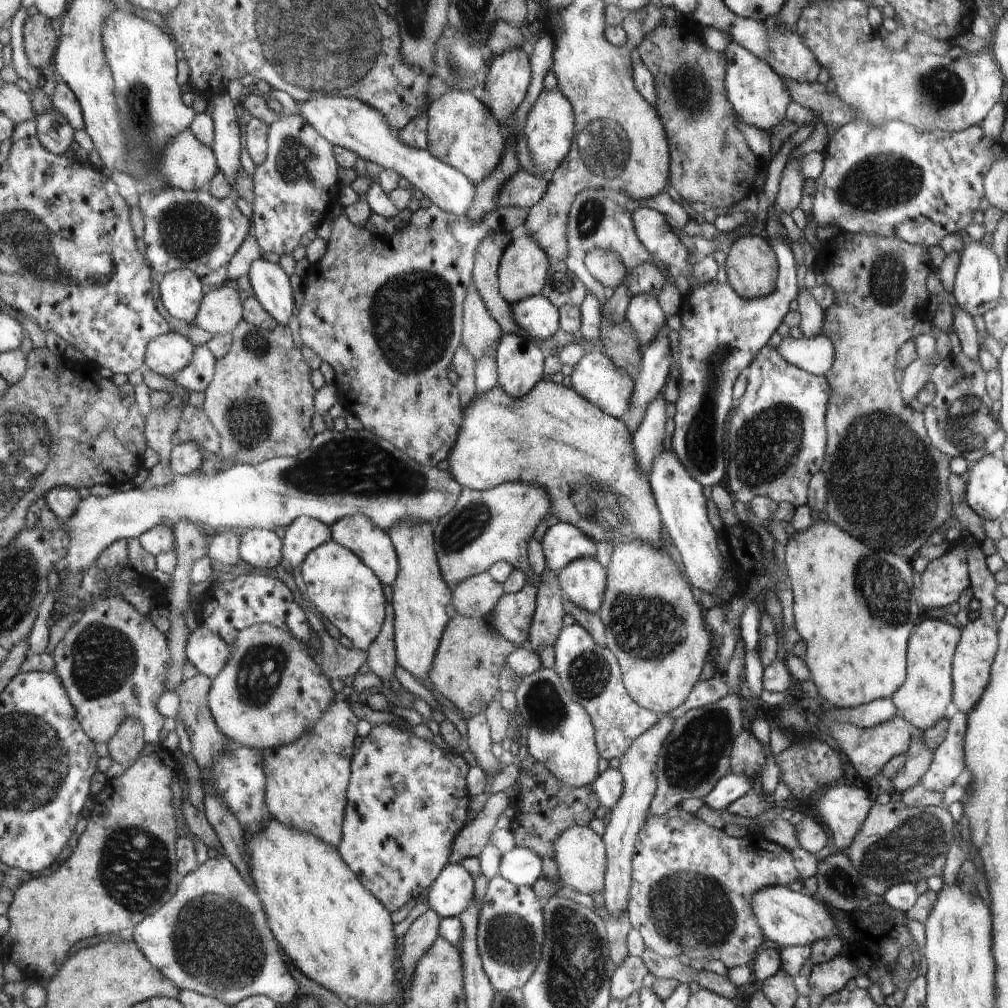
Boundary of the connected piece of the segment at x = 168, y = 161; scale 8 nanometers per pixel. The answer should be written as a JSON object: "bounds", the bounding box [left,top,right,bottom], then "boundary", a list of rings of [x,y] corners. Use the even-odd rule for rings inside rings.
{"bounds":[162,128,220,192],"boundary":[[[186,128],[176,138],[172,138],[162,156],[162,174],[170,187],[183,188],[188,192],[193,190],[210,191],[212,180],[220,172],[218,157],[213,147],[202,142],[192,128]]]}

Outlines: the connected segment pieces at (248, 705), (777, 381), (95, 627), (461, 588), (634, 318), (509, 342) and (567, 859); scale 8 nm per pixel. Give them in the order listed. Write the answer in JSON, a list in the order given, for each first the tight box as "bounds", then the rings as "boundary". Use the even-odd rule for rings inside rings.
[{"bounds":[209,623,336,751],"boundary":[[[268,623],[255,624],[240,634],[236,644],[231,646],[231,651],[232,656],[226,668],[214,679],[209,703],[224,734],[242,746],[259,751],[288,746],[313,729],[332,702],[335,702],[336,694],[320,666],[312,660],[308,646],[296,640],[288,630]]]},{"bounds":[725,343,830,507],"boundary":[[[769,343],[760,350],[755,360],[748,366],[748,372],[746,390],[737,400],[737,407],[732,415],[731,430],[729,434],[728,478],[726,479],[725,485],[730,489],[730,492],[732,492],[732,496],[744,504],[747,504],[752,498],[758,496],[766,496],[776,503],[790,502],[790,504],[794,504],[796,507],[807,504],[812,477],[820,471],[820,466],[822,466],[822,462],[824,462],[824,450],[826,450],[827,436],[825,418],[826,407],[828,406],[828,399],[830,398],[830,384],[828,384],[826,377],[808,374],[808,371],[802,370],[802,368],[798,366],[788,364],[788,362],[778,354],[778,348],[772,347]]]},{"bounds":[55,596,172,744],"boundary":[[[122,596],[102,598],[88,612],[83,612],[65,637],[59,642],[55,652],[58,674],[63,678],[71,700],[75,703],[84,730],[96,744],[109,742],[119,733],[120,727],[130,718],[142,720],[146,728],[147,742],[158,744],[166,733],[166,717],[160,712],[159,702],[164,696],[166,682],[172,666],[170,639],[154,620],[142,614],[137,606]]]},{"bounds":[452,572,506,618],"boundary":[[[488,572],[462,580],[452,588],[452,606],[458,614],[480,618],[492,614],[506,591]]]},{"bounds":[625,294,667,347],"boundary":[[[634,294],[630,297],[625,318],[644,347],[660,334],[667,321],[657,296],[652,294]]]},{"bounds":[496,333,544,398],"boundary":[[[503,333],[496,349],[498,386],[514,398],[530,393],[542,378],[544,354],[540,343],[522,335]]]},{"bounds":[555,826,607,896],"boundary":[[[571,826],[555,842],[555,854],[559,865],[559,883],[572,886],[574,890],[593,896],[604,890],[604,874],[607,874],[604,843],[590,828]]]}]

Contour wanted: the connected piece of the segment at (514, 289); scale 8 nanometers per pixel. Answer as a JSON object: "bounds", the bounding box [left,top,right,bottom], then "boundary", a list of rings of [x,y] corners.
{"bounds":[499,231,550,307],"boundary":[[[519,231],[516,240],[504,253],[502,264],[499,265],[499,289],[513,307],[516,302],[524,301],[526,298],[540,295],[543,292],[550,268],[549,258],[544,248],[536,244],[536,240],[532,240],[525,231]]]}

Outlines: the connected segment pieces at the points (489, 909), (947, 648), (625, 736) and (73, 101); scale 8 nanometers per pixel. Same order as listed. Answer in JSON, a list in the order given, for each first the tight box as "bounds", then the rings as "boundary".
[{"bounds":[477,874,544,990],"boundary":[[[500,874],[489,880],[477,924],[477,946],[484,972],[496,990],[521,989],[538,966],[544,944],[542,906],[533,888],[516,886]]]},{"bounds":[891,619,960,732],"boundary":[[[925,619],[916,626],[908,640],[908,674],[906,682],[891,697],[894,706],[910,726],[920,732],[931,729],[936,722],[944,718],[946,706],[952,702],[952,678],[950,666],[955,656],[956,644],[959,644],[960,630],[956,623],[946,624],[942,620]]]},{"bounds":[553,623,660,760],"boundary":[[[576,623],[563,626],[553,648],[555,651],[553,669],[559,673],[564,690],[591,715],[600,758],[620,760],[634,744],[636,737],[651,729],[659,721],[660,716],[655,711],[641,707],[628,694],[623,684],[623,671],[615,654],[612,654],[606,646],[602,647],[596,643],[583,626]]]},{"bounds":[53,72,87,130],"boundary":[[[57,72],[55,77],[58,83],[55,94],[53,95],[55,109],[58,110],[58,112],[62,112],[74,125],[76,130],[87,128],[84,109],[75,91],[72,90],[70,84],[62,78],[60,72]]]}]

